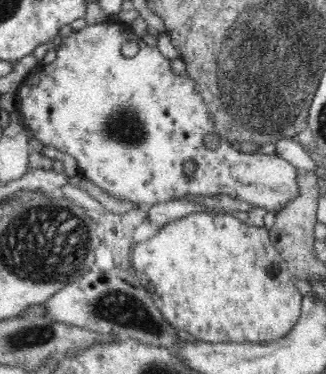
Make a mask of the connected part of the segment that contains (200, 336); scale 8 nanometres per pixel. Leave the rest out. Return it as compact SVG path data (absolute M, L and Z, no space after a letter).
M194 212L184 218L178 218L168 222L166 226L160 228L155 236L145 242L135 243L130 250L129 258L135 272L135 280L139 282L149 293L154 304L162 311L162 316L174 328L186 330L198 340L209 343L266 343L285 337L292 327L298 322L301 313L300 291L296 288L295 278L290 274L288 265L273 245L269 237L269 227L255 227L240 221L233 215L214 214L213 212Z

